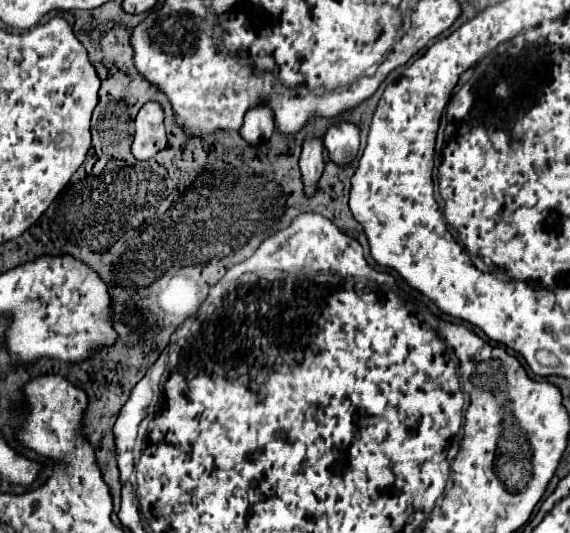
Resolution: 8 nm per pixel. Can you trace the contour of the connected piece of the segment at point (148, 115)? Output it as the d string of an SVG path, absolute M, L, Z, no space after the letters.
M147 102L135 118L135 140L133 154L137 160L149 160L167 144L165 134L165 114L159 102Z

